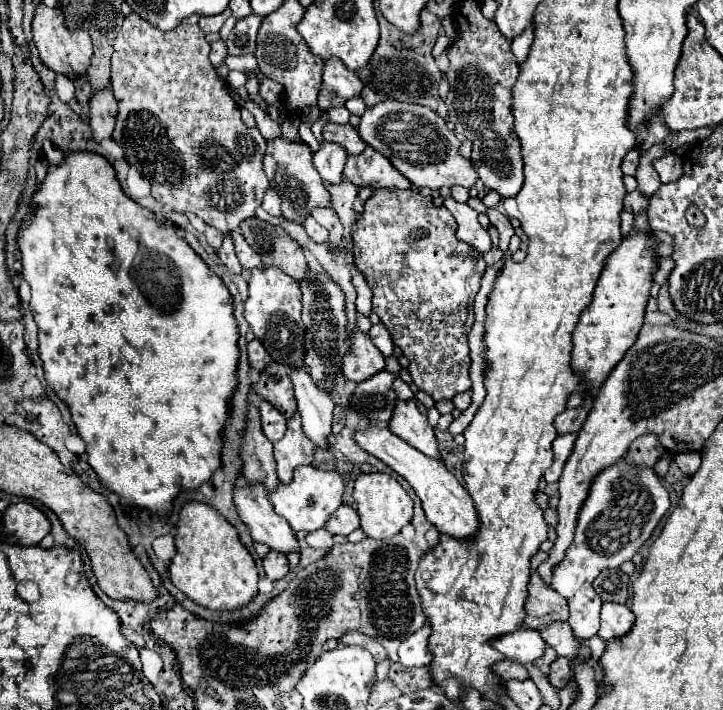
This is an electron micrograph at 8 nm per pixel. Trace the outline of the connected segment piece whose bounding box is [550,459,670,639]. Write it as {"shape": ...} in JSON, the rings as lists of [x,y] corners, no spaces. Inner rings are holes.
{"shape":[[[620,459],[614,465],[602,469],[594,477],[594,481],[588,489],[588,497],[578,511],[574,541],[566,549],[564,559],[552,569],[552,583],[550,583],[552,589],[556,589],[560,595],[564,595],[568,599],[568,607],[570,607],[568,623],[578,639],[590,639],[600,629],[600,605],[602,605],[602,601],[600,601],[600,597],[594,597],[592,581],[598,577],[600,571],[618,569],[624,561],[630,561],[638,553],[638,549],[650,539],[652,531],[656,529],[656,525],[660,523],[660,519],[666,515],[668,509],[670,509],[668,491],[664,489],[662,479],[656,475],[656,471],[652,467],[646,467],[646,465],[636,467],[636,465],[628,463],[626,459]]]}

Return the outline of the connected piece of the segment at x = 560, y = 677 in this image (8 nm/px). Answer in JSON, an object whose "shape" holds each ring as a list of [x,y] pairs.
{"shape":[[[558,657],[558,659],[550,665],[548,679],[550,679],[550,683],[552,683],[556,689],[562,689],[562,687],[572,679],[570,659],[568,659],[568,657]]]}

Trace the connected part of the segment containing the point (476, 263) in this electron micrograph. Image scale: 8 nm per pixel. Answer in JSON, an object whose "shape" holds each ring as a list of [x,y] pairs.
{"shape":[[[378,189],[364,203],[364,213],[356,221],[352,249],[356,267],[374,289],[372,311],[376,311],[380,321],[386,323],[394,345],[398,345],[408,357],[408,371],[414,383],[434,401],[452,399],[454,395],[468,391],[472,381],[466,379],[466,367],[470,367],[466,337],[474,323],[474,297],[480,289],[480,277],[486,263],[482,253],[476,253],[474,247],[456,239],[456,221],[450,211],[446,207],[434,207],[432,197],[424,197],[414,191]]]}

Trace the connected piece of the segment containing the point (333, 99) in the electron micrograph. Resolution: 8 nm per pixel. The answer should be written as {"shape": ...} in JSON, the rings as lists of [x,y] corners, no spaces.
{"shape":[[[338,57],[326,61],[322,71],[322,87],[318,93],[320,109],[326,111],[330,107],[342,107],[348,99],[360,95],[360,91],[362,91],[362,81],[358,79],[356,73],[348,71]]]}

